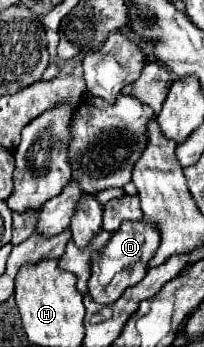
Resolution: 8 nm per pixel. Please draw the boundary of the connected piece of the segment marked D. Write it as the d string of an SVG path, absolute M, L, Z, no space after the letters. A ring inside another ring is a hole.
M122 222L120 228L110 236L108 244L92 256L92 274L88 280L88 294L98 304L112 304L116 302L128 286L138 284L148 270L148 260L154 256L160 244L160 234L152 224L138 224L138 222Z

